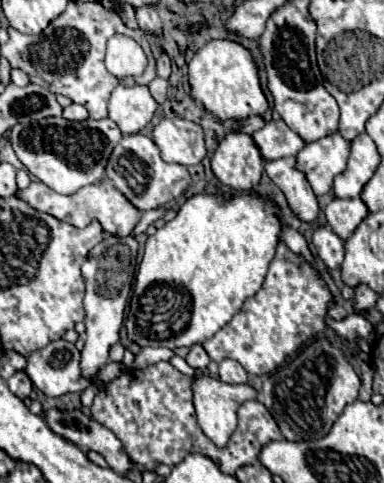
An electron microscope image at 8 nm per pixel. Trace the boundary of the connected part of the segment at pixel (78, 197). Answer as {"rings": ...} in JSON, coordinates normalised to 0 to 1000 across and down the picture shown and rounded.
{"rings":[[[268,373],[263,381],[221,385],[221,389],[211,389],[206,398],[195,398],[185,406],[148,402],[128,385],[107,381],[107,377],[86,377],[70,393],[49,393],[44,406],[55,414],[76,418],[91,435],[122,439],[122,443],[133,443],[133,447],[143,447],[164,460],[180,460],[201,472],[221,472],[227,464],[237,464],[237,455],[253,451],[273,480],[305,484],[305,489],[336,489],[346,480],[346,472],[357,468],[362,451],[367,451],[367,439],[336,414],[326,414],[326,406],[305,389],[294,389],[294,381],[284,373]]]}

